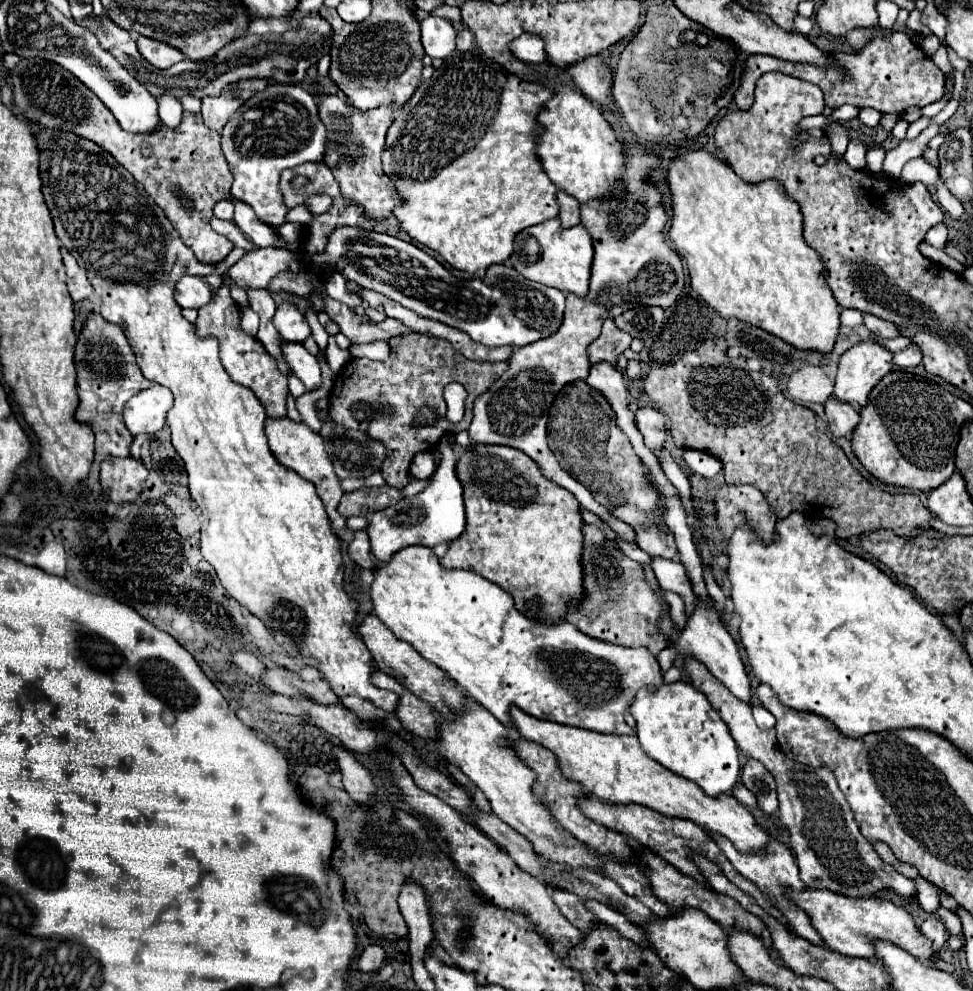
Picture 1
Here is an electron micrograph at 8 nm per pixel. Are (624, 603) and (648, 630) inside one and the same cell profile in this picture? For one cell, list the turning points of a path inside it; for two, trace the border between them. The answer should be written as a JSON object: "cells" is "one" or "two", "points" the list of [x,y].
{"cells":"one","points":[[630,623]]}

